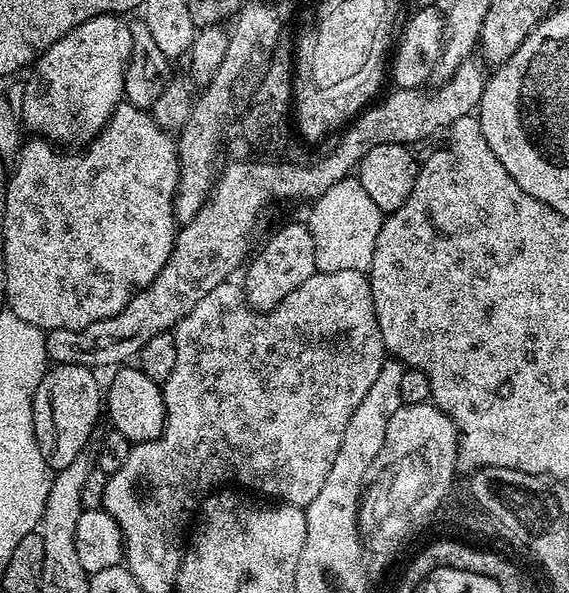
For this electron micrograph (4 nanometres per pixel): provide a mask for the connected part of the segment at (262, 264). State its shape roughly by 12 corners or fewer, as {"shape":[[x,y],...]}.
{"shape":[[286,223],[246,271],[246,302],[271,311],[316,274],[309,226]]}

